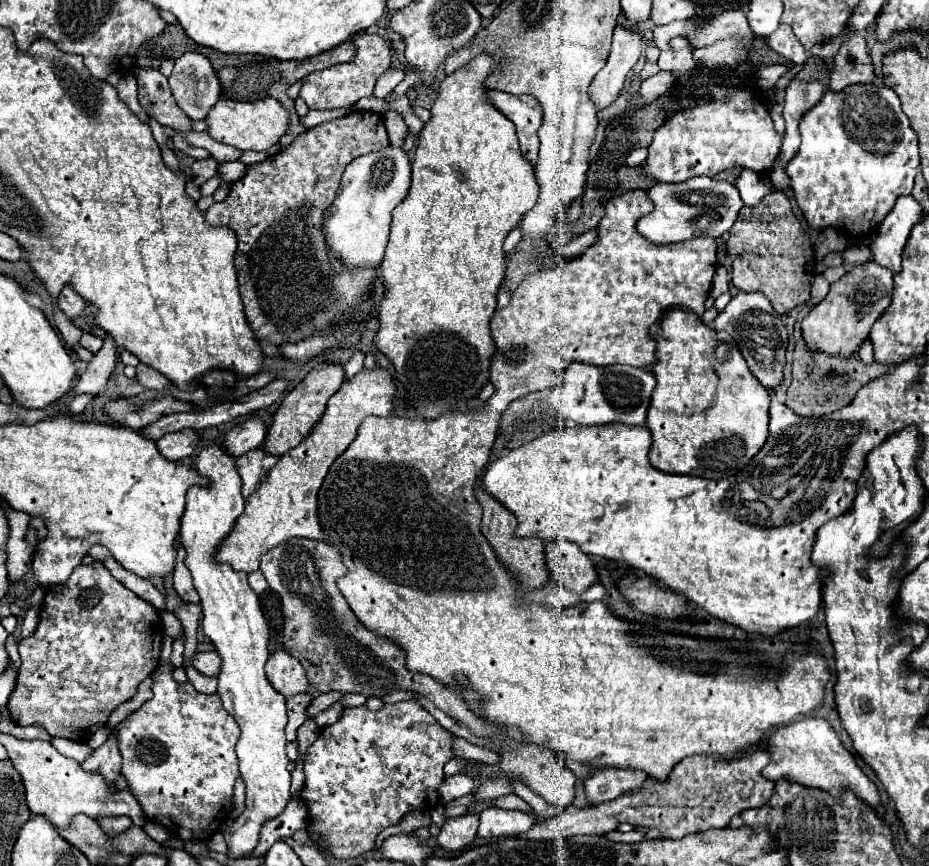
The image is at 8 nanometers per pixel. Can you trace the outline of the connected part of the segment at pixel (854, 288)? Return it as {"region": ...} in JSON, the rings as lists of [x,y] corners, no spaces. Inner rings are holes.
{"region":[[[867,261],[845,273],[837,283],[831,283],[827,297],[811,309],[801,323],[805,345],[813,353],[825,353],[829,357],[851,357],[869,339],[873,321],[881,317],[889,307],[893,293],[893,275],[889,269]]]}

